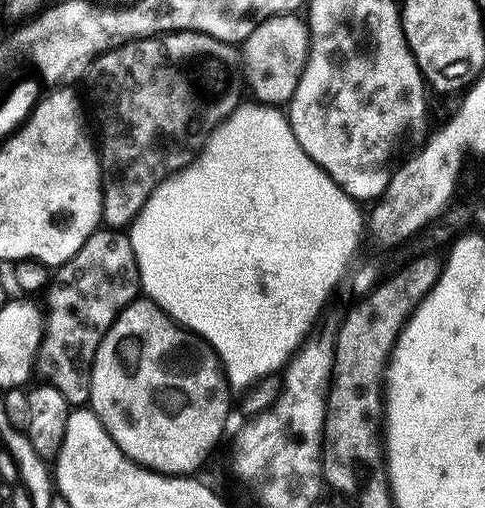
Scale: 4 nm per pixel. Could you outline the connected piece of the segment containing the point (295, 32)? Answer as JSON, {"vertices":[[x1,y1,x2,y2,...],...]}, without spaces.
{"vertices":[[299,15,271,16,261,22,242,43,243,79,257,101,273,106,287,105,291,100,302,70,308,61,308,26]]}

